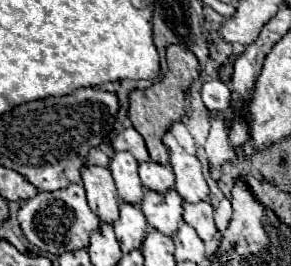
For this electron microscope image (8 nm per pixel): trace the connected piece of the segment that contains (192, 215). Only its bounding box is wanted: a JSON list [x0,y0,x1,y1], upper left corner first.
[183,202,219,242]

